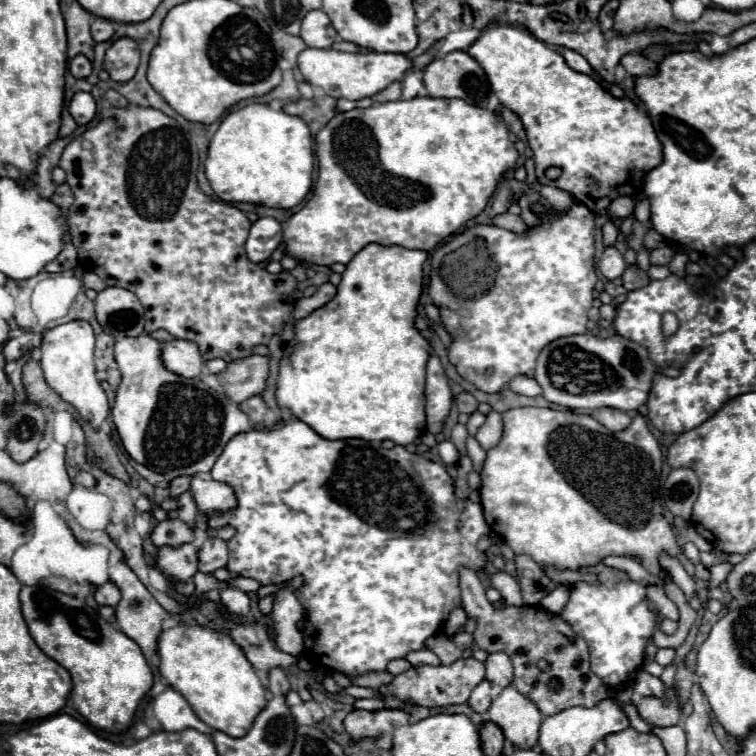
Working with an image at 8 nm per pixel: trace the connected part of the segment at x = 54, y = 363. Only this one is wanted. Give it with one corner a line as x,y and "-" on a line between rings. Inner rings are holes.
72,320
60,326
54,326
50,330
42,332
42,370
48,384
64,398
68,400
84,420
88,420
94,428
98,428
104,418
110,414
106,392
102,390
96,368
94,368
94,330
84,320

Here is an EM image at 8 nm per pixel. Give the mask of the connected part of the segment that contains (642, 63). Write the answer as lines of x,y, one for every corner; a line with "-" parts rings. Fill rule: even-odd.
636,52
622,56
620,66
624,66
624,70
632,76
648,76
648,74
656,72
656,62
644,58
642,54
636,54

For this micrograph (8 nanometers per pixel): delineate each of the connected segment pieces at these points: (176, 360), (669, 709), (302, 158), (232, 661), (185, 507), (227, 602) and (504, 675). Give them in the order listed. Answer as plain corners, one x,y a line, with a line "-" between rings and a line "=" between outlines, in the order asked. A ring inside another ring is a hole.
172,340
162,346
162,360
170,372
176,372
184,378
196,378
202,370
202,356
194,342
190,340
=
666,688
666,694
662,698
644,696
636,708
650,726
674,726
682,720
676,688
=
252,102
240,110
232,110
216,130
210,140
206,176
216,196
224,202
248,202
264,204
270,208
294,208
300,204
312,188
312,170
314,170
314,152
312,152
312,134
308,124
300,116
286,114
284,110
274,110
268,104
=
178,624
158,636
160,674
188,696
188,704
196,708
196,716
212,730
228,732
228,736
244,736
252,720
266,706
266,690
260,684
244,650
224,632
208,626
=
186,490
186,492
182,492
182,494
178,496
178,518
182,518
186,524
194,526
196,516
198,516
198,506
196,506
196,502
194,502
192,492
=
228,586
228,588
224,588
220,592
220,598
222,598
222,604
226,606
226,610
232,612
232,614
236,614
236,616
246,616
248,610
250,610
250,598
240,588
=
492,652
486,658
486,680
494,686
506,688
512,682
512,662
506,652

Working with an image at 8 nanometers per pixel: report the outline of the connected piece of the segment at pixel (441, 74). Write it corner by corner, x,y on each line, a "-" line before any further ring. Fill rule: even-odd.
454,50
442,58
434,58
424,68
424,86
432,98
462,98
476,106
486,106
490,96
490,84
482,66
462,50

